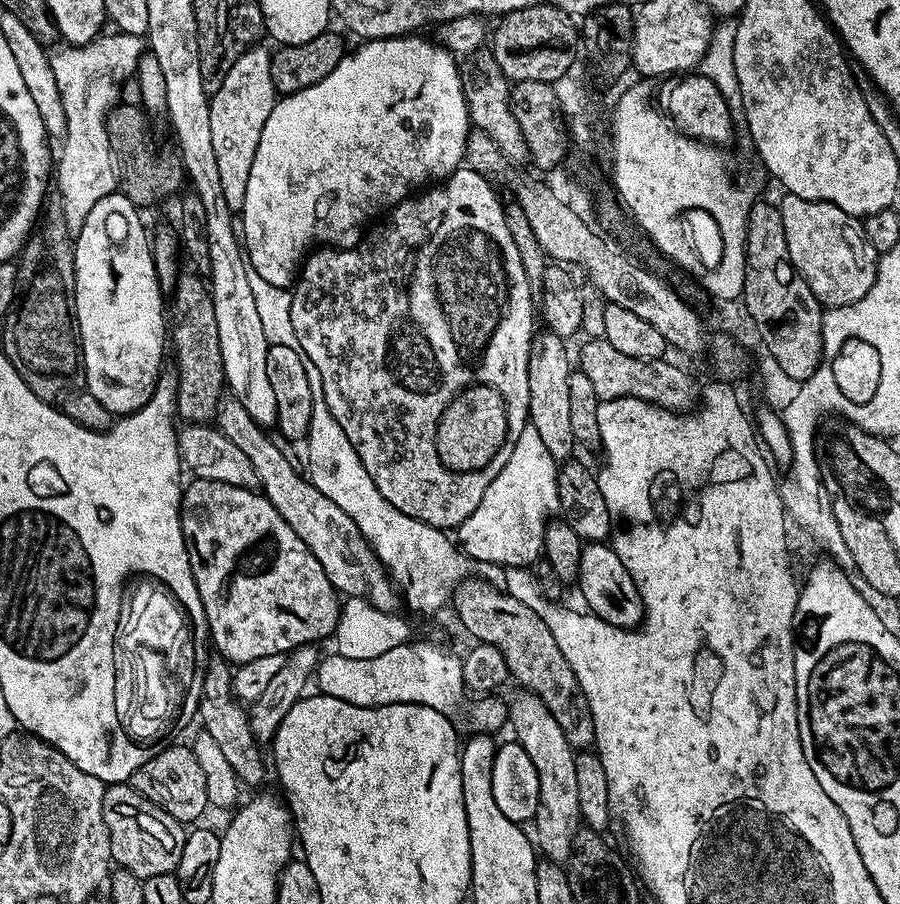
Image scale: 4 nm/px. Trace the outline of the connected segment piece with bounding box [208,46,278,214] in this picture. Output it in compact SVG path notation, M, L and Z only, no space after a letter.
M253 46L248 48L238 58L238 62L230 68L230 74L226 74L226 78L222 82L222 86L218 86L216 92L211 93L208 105L210 106L210 138L214 142L214 158L218 161L218 178L222 182L222 194L226 194L226 202L233 213L243 213L244 203L246 202L246 184L250 182L250 166L254 166L254 154L258 154L258 138L262 138L262 126L266 126L266 118L270 118L270 110L274 110L278 99L278 93L274 86L274 78L270 74L270 66L272 65L272 52L264 49L264 46Z

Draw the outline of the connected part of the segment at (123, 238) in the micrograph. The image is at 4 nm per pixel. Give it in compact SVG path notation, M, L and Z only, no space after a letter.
M117 190L111 192L102 202L98 202L86 214L86 222L82 224L82 230L75 233L74 251L72 261L76 271L76 326L80 338L80 351L82 353L82 380L85 380L86 390L106 406L106 410L123 418L129 416L132 412L137 412L150 398L155 395L155 386L159 380L160 369L163 368L166 355L164 355L164 344L166 348L166 296L161 292L158 278L156 277L154 262L152 261L152 245L150 243L150 232L144 229L144 224L140 221L142 216L141 209L130 202L123 192Z

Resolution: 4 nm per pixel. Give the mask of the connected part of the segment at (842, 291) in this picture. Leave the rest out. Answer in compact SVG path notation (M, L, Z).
M791 194L781 197L778 207L782 214L782 230L786 230L786 250L790 254L790 262L806 286L810 286L816 301L825 309L850 306L850 302L858 302L858 298L862 298L866 290L874 286L878 259L878 253L866 238L863 223L857 217L846 214L846 210L838 210L838 206L830 202L807 200Z

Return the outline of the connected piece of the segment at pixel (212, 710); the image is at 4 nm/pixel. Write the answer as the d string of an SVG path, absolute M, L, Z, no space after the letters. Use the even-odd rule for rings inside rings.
M219 654L209 655L208 664L204 667L204 681L200 695L200 710L198 720L201 720L203 731L218 742L226 762L234 766L234 774L241 785L260 784L264 780L264 760L260 757L261 745L252 733L250 712L241 701L237 700L232 691L233 669L227 660Z

